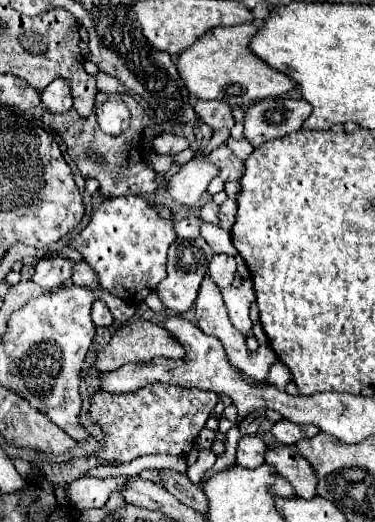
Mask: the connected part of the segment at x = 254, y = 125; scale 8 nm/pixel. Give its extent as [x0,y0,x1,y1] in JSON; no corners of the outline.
[243,98,311,148]

